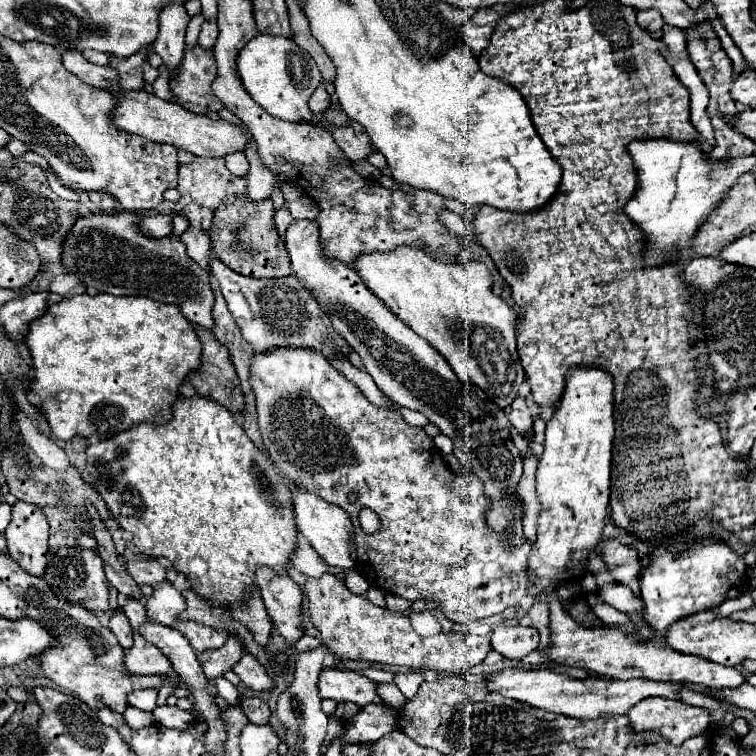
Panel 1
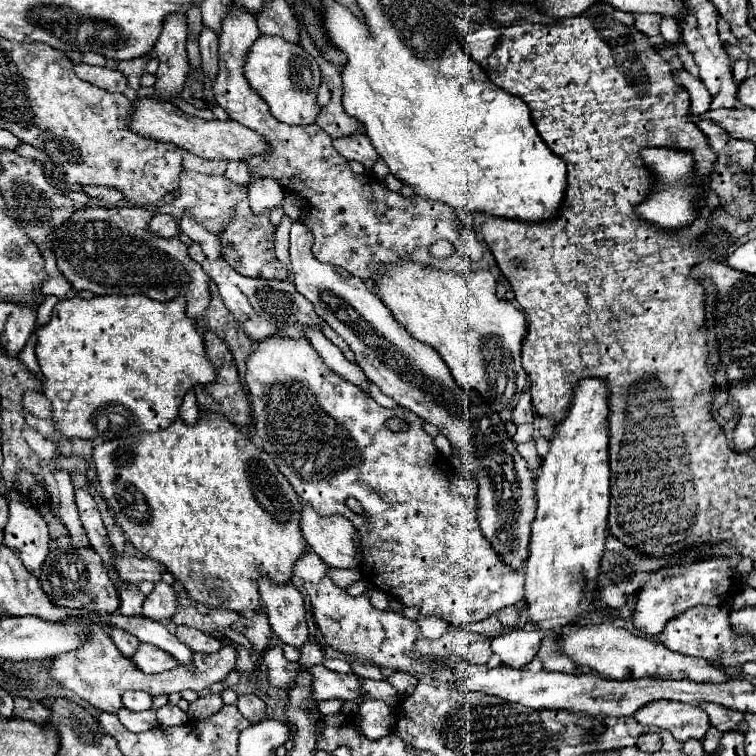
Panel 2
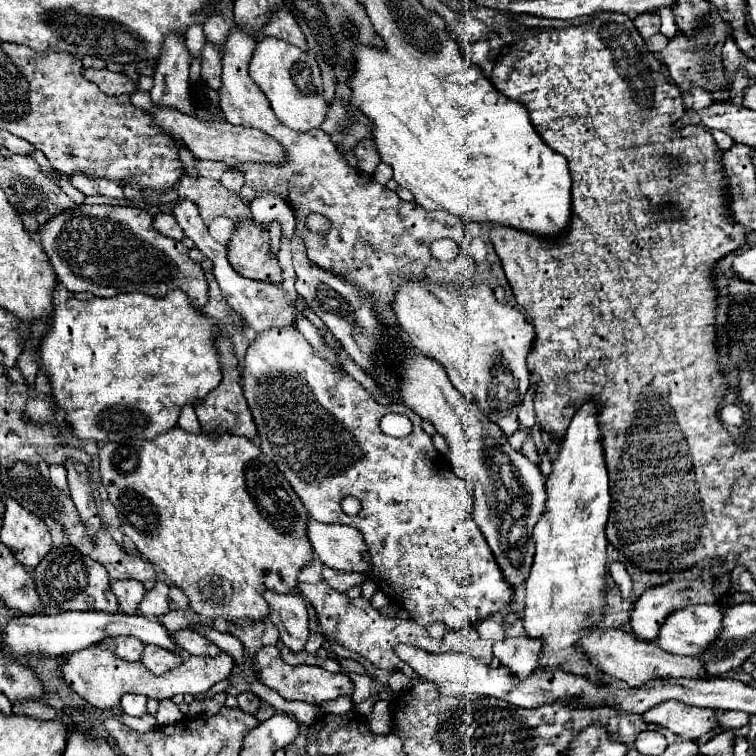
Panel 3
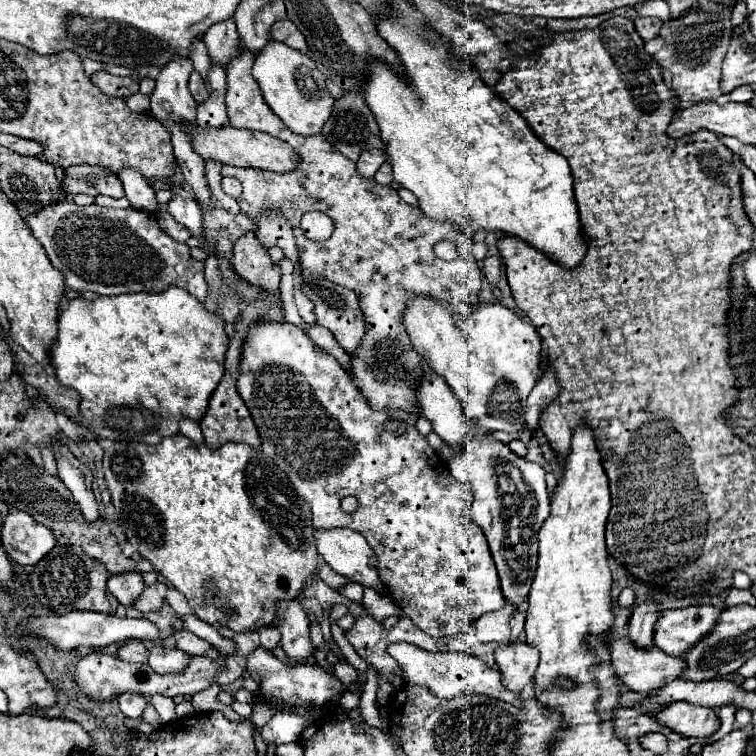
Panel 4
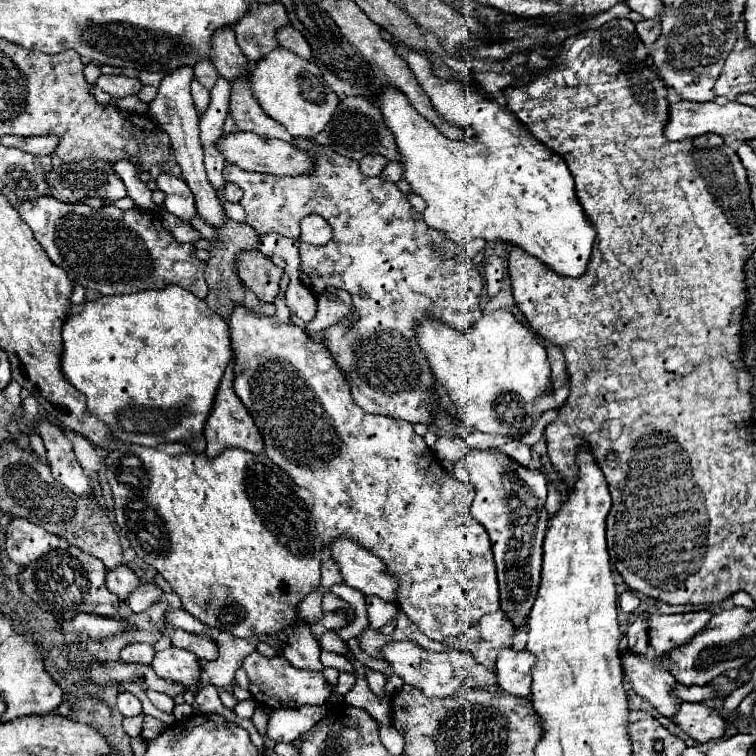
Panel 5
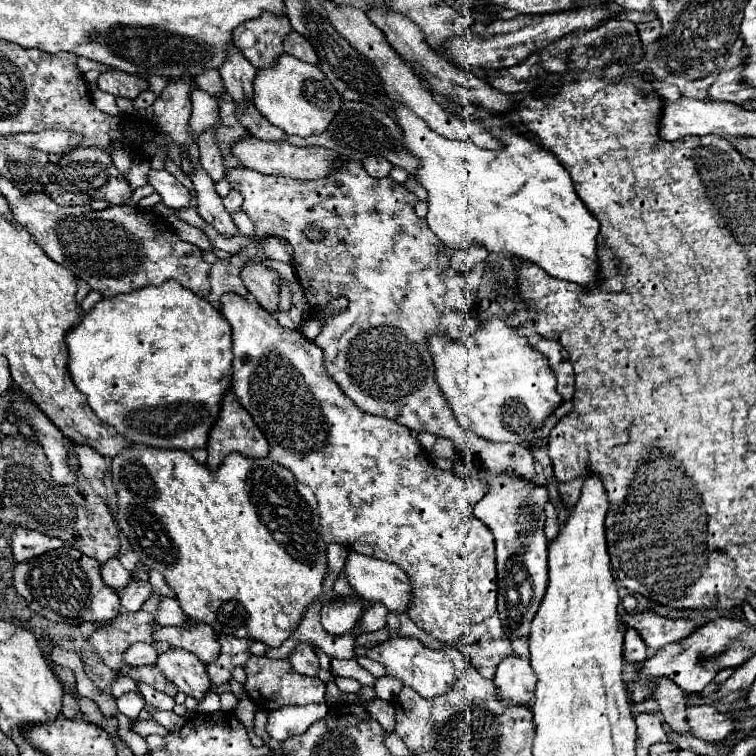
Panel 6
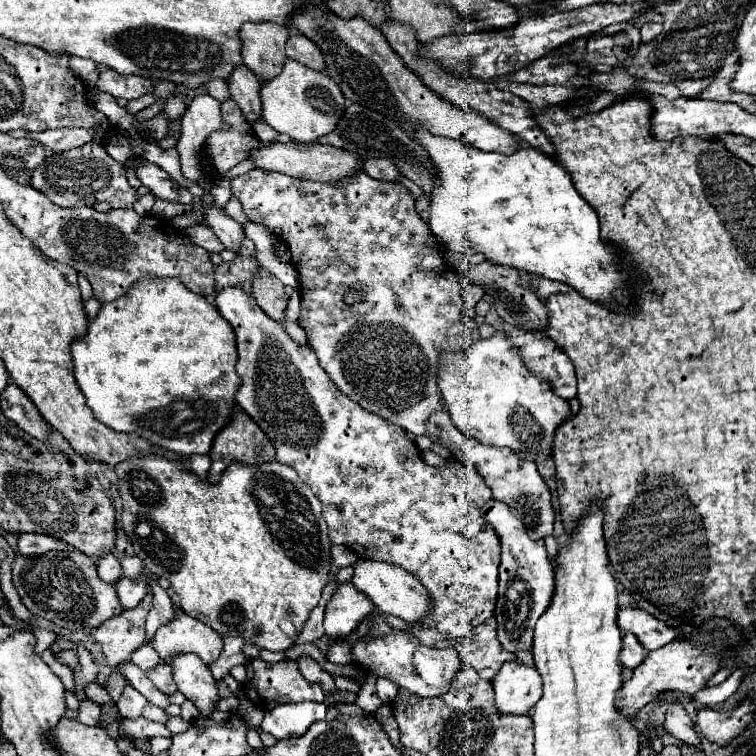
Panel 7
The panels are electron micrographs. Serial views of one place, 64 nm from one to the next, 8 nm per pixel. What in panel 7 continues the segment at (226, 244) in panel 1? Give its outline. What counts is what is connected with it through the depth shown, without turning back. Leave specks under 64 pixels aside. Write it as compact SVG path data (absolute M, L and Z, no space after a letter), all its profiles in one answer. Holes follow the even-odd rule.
M260 272L260 276L254 278L252 284L252 294L258 300L258 306L274 320L284 322L286 318L286 306L288 306L288 296L284 292L284 284L268 274L268 272Z

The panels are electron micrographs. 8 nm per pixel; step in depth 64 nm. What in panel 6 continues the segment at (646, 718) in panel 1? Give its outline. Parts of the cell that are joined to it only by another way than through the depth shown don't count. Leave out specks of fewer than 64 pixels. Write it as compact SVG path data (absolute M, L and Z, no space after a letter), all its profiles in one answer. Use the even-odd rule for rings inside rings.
M706 704L688 708L688 724L692 736L706 742L720 742L734 732L734 718L720 714L716 708Z

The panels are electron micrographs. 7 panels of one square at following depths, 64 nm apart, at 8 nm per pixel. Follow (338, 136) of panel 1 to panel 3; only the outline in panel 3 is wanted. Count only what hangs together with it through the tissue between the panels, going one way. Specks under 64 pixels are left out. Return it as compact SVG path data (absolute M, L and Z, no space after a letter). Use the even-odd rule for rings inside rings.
M364 140L364 144L360 144L354 150L354 156L358 158L358 170L366 176L372 176L376 166L380 164L380 154L378 154L374 142L370 142L370 140Z

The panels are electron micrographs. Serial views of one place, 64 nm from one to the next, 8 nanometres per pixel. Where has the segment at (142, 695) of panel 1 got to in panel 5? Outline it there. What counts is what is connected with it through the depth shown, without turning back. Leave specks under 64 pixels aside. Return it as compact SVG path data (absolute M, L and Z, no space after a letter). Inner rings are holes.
M122 692L122 694L118 694L118 710L124 716L138 716L138 714L142 714L142 704L130 692Z

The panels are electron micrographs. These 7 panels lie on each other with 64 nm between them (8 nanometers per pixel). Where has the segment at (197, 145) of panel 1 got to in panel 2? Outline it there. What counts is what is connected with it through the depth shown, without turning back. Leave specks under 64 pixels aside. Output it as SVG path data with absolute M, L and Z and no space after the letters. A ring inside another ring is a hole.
M144 98L144 100L134 102L134 114L132 114L130 128L134 128L134 132L142 136L150 136L160 142L172 142L178 148L184 148L208 160L248 160L252 156L270 152L270 144L264 140L264 136L260 136L258 132L238 122L232 122L232 120L226 120L226 122L210 120L208 122L196 116L188 116L172 102L160 102L154 98Z

